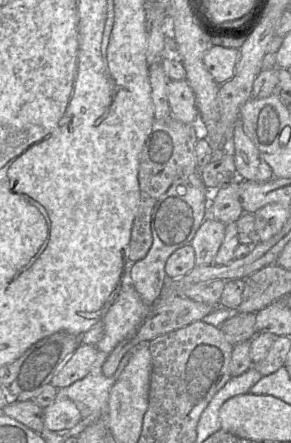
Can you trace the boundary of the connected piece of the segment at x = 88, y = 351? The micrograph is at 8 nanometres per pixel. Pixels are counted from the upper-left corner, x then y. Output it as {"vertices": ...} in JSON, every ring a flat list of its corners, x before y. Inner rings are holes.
{"vertices":[[80,344,52,378,51,384,56,388,63,388,84,378,96,360,97,352,98,349,94,345]]}

